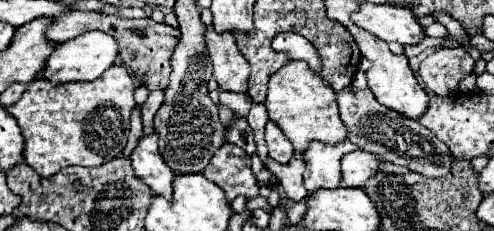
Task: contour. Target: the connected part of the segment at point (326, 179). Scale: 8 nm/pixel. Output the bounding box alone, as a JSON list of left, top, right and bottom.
[305,141,359,195]

